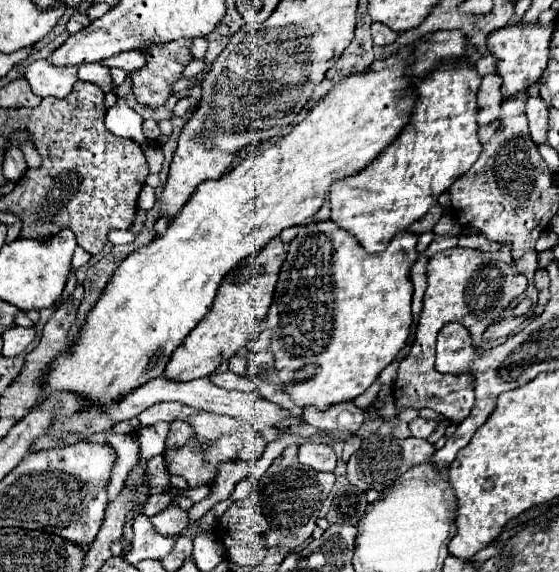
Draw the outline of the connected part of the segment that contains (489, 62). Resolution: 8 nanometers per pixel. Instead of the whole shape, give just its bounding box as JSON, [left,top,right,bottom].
[475,56,495,76]

